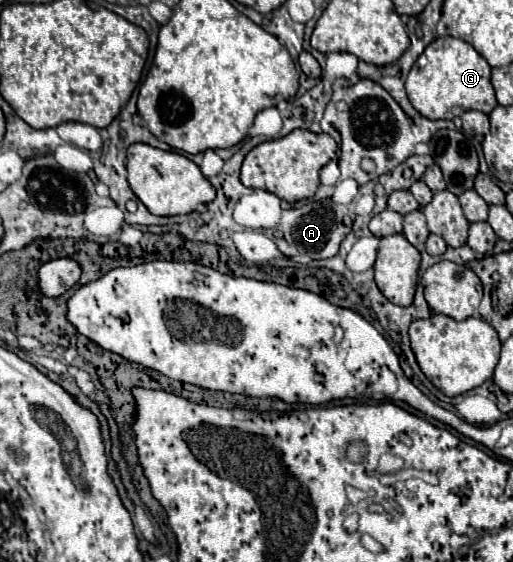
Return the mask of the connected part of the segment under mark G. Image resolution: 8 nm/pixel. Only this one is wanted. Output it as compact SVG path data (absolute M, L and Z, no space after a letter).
M437 37L425 47L407 75L405 89L411 105L427 119L455 119L469 109L491 113L497 105L489 63L469 43L455 37Z

